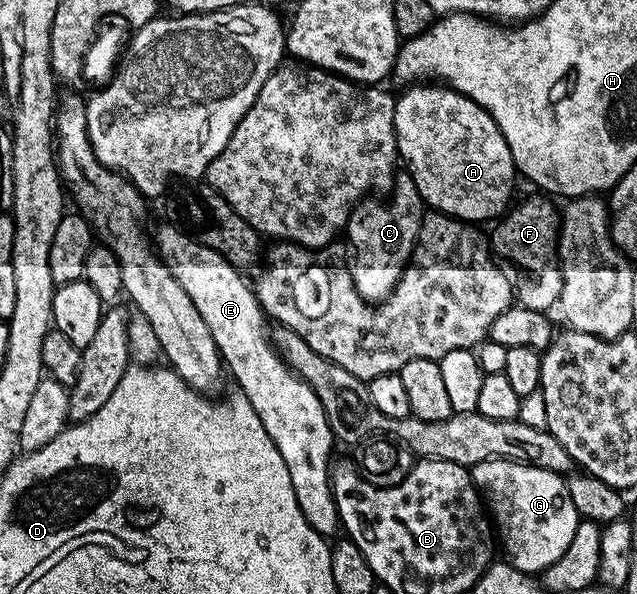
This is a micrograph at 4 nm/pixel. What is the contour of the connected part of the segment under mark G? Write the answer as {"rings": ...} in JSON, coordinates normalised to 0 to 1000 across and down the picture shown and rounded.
{"rings":[[[771,771],[739,786],[747,823],[763,840],[776,874],[782,906],[791,911],[796,944],[824,966],[851,963],[876,936],[895,923],[904,884],[914,870],[901,855],[887,806],[878,798],[832,785],[827,778],[802,778],[799,771]]]}

